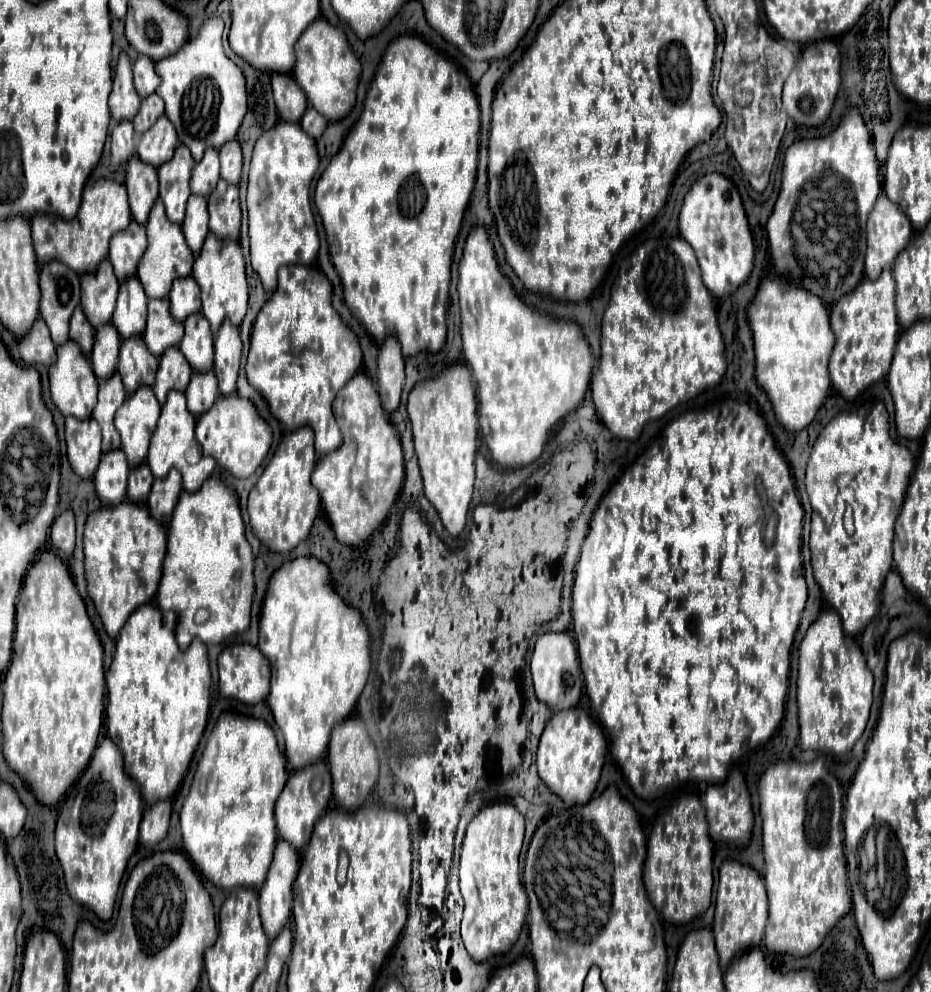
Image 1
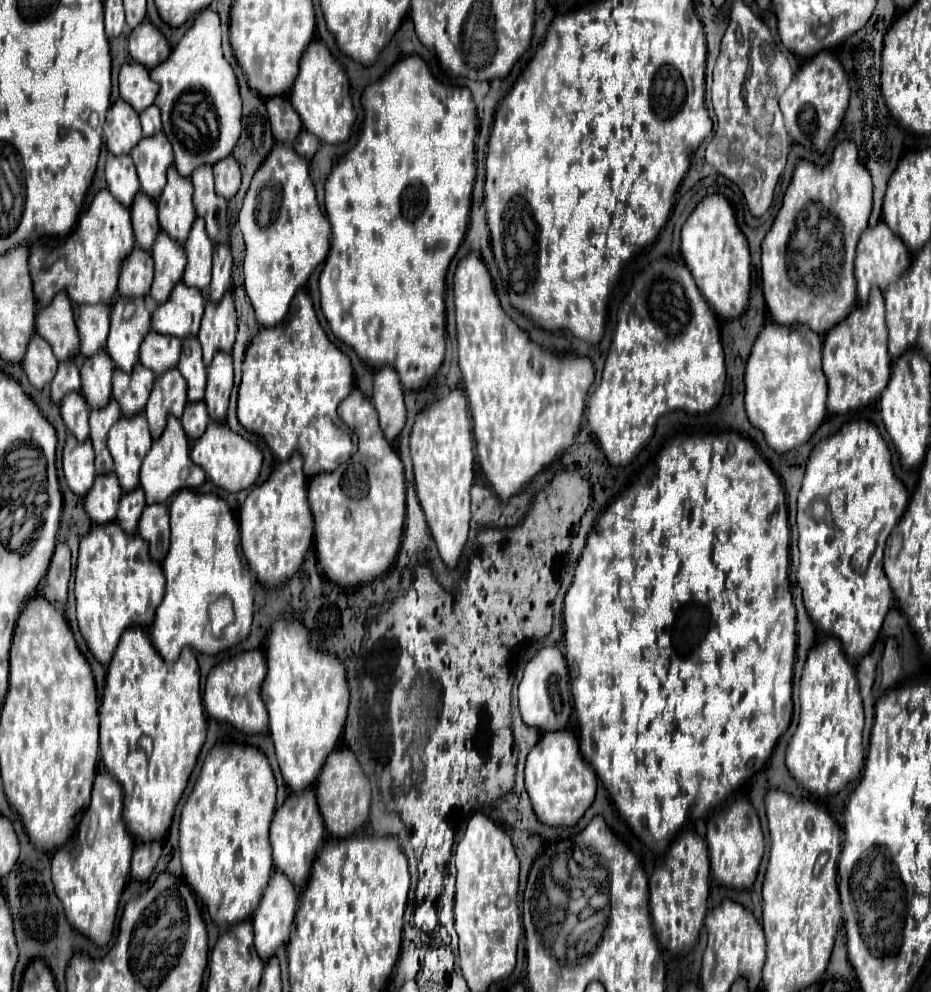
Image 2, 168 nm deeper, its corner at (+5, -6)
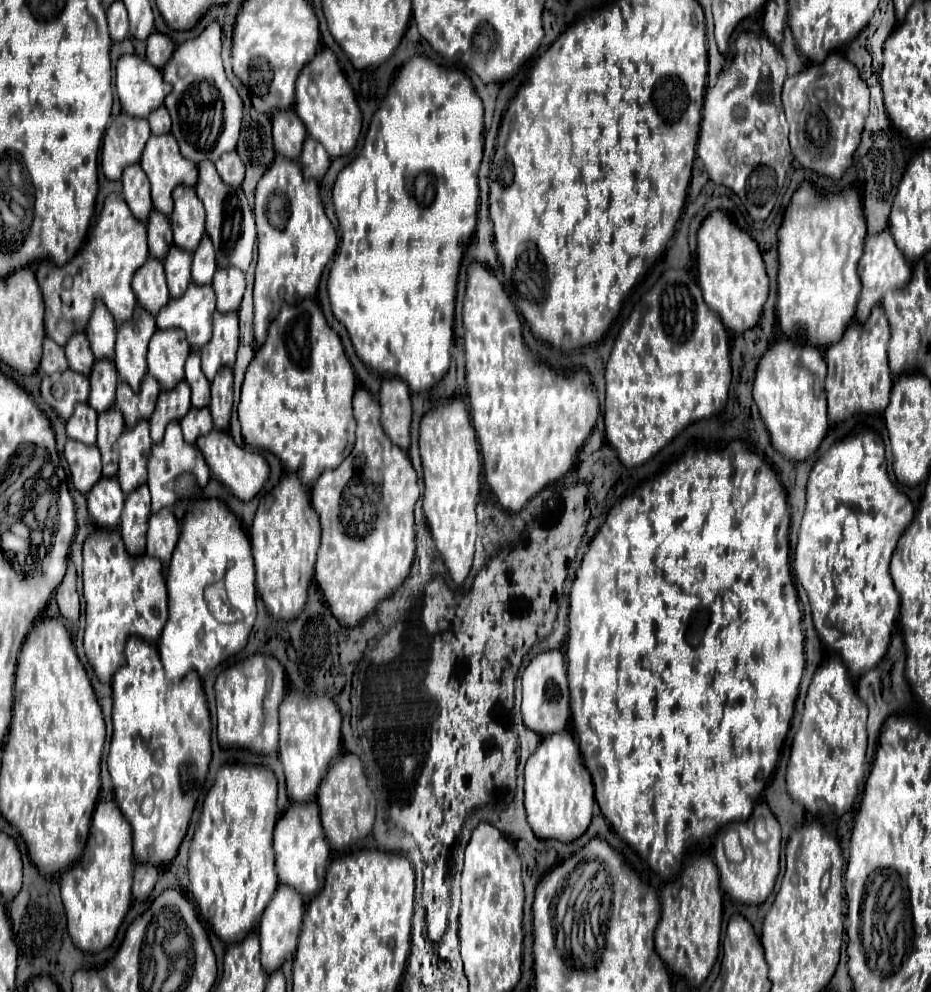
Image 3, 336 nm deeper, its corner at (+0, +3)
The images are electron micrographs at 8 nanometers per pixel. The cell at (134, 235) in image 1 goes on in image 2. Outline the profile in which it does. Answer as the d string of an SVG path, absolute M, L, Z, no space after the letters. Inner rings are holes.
M134 250L130 258L126 258L126 266L122 266L118 292L126 298L144 298L150 292L154 278L154 262L148 252Z

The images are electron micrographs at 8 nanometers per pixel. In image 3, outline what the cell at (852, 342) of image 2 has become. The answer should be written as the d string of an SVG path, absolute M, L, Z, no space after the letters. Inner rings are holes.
M877 305L865 323L853 321L851 325L847 325L847 333L843 333L841 341L827 347L825 361L829 373L827 373L825 389L827 389L831 421L845 421L857 411L883 413L893 385L893 373L889 369L889 357L887 357L889 339L891 339L891 329L887 315L883 307Z

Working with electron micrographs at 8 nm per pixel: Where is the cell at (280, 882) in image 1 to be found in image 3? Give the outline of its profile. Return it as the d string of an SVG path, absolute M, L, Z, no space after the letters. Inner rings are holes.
M279 885L273 899L269 901L269 905L265 907L265 911L261 915L259 929L257 929L259 941L261 941L261 965L267 975L277 971L285 959L291 959L295 955L303 913L305 913L303 897L299 897L299 893L295 893L295 889L287 889L287 885Z

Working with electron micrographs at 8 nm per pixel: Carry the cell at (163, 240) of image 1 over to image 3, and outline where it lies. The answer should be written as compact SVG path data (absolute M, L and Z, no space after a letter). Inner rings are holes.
M171 245L167 257L163 259L163 265L171 297L181 297L191 283L191 253L179 249L177 245Z

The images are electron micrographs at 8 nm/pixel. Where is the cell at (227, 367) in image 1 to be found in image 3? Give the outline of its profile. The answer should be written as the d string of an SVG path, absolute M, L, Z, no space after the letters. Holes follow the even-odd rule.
M223 367L211 383L211 415L217 429L227 429L233 409L233 371Z

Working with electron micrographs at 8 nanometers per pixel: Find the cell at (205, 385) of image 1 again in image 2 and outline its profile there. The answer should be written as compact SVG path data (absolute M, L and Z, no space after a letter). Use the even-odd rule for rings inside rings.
M204 402L188 404L182 418L180 418L180 424L182 424L182 428L184 428L184 432L190 440L198 440L204 434L208 422L210 422L210 418L206 414L206 404Z

